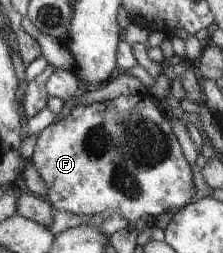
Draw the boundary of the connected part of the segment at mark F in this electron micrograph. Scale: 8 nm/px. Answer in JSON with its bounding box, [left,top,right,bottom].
[30,92,196,223]

